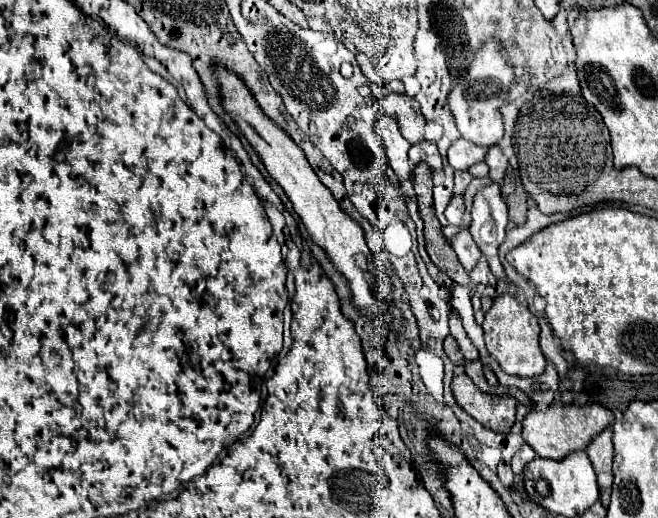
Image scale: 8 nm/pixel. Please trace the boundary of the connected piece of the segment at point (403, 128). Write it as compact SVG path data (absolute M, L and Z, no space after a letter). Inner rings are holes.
M390 94L382 102L382 108L386 114L390 114L398 122L400 132L406 136L410 144L418 144L424 140L426 120L414 98L404 94Z

